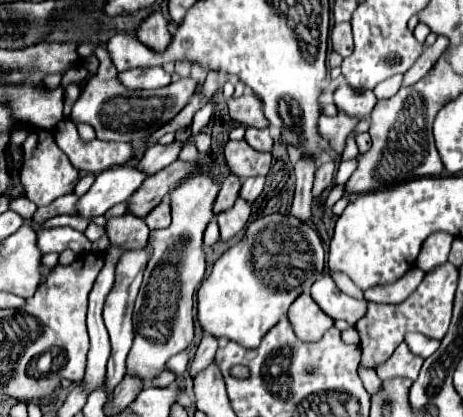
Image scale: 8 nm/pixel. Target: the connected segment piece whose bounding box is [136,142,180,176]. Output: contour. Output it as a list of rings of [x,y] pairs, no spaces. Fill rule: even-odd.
[[[174,142],[168,146],[156,144],[144,152],[142,160],[136,166],[140,166],[142,170],[148,170],[148,176],[152,176],[158,170],[166,168],[168,164],[172,164],[178,158],[178,154],[180,154],[180,142]]]

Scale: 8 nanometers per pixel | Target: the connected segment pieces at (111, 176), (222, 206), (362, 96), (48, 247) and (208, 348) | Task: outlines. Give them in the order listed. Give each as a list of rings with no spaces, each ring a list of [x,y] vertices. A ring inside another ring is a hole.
[[[118,166],[104,170],[96,176],[92,188],[84,196],[80,196],[74,214],[88,220],[104,216],[112,206],[126,202],[144,180],[146,174],[136,170],[134,166]]]
[[[230,174],[224,182],[222,182],[222,188],[218,192],[218,198],[214,202],[214,214],[220,214],[228,208],[234,206],[236,198],[238,198],[238,190],[240,190],[240,178]]]
[[[344,84],[334,92],[334,104],[336,104],[338,112],[348,114],[350,118],[362,120],[366,114],[372,112],[372,108],[376,104],[376,96],[370,90],[356,92]]]
[[[56,226],[56,228],[44,228],[38,230],[36,234],[36,244],[40,244],[40,252],[48,254],[48,252],[62,252],[66,248],[74,250],[76,254],[88,252],[92,242],[88,242],[88,238],[68,226]]]
[[[204,334],[204,338],[202,338],[202,342],[200,342],[200,346],[198,346],[196,354],[194,354],[194,360],[190,364],[190,376],[192,378],[200,370],[206,370],[212,364],[214,354],[216,354],[216,348],[218,348],[218,340],[214,336],[210,336],[210,334]]]

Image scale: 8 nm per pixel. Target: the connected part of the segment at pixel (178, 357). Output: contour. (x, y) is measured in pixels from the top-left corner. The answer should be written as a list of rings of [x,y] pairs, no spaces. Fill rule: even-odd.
[[[186,352],[174,354],[166,363],[166,369],[173,371],[176,374],[184,374],[187,371],[190,358]]]

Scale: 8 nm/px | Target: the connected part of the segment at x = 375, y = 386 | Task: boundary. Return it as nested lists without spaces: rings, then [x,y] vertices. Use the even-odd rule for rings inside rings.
[[[360,366],[358,374],[360,374],[360,380],[362,380],[364,388],[366,388],[370,394],[374,394],[374,392],[380,390],[380,378],[376,376],[376,372],[374,372],[372,368],[364,368],[364,366]]]

